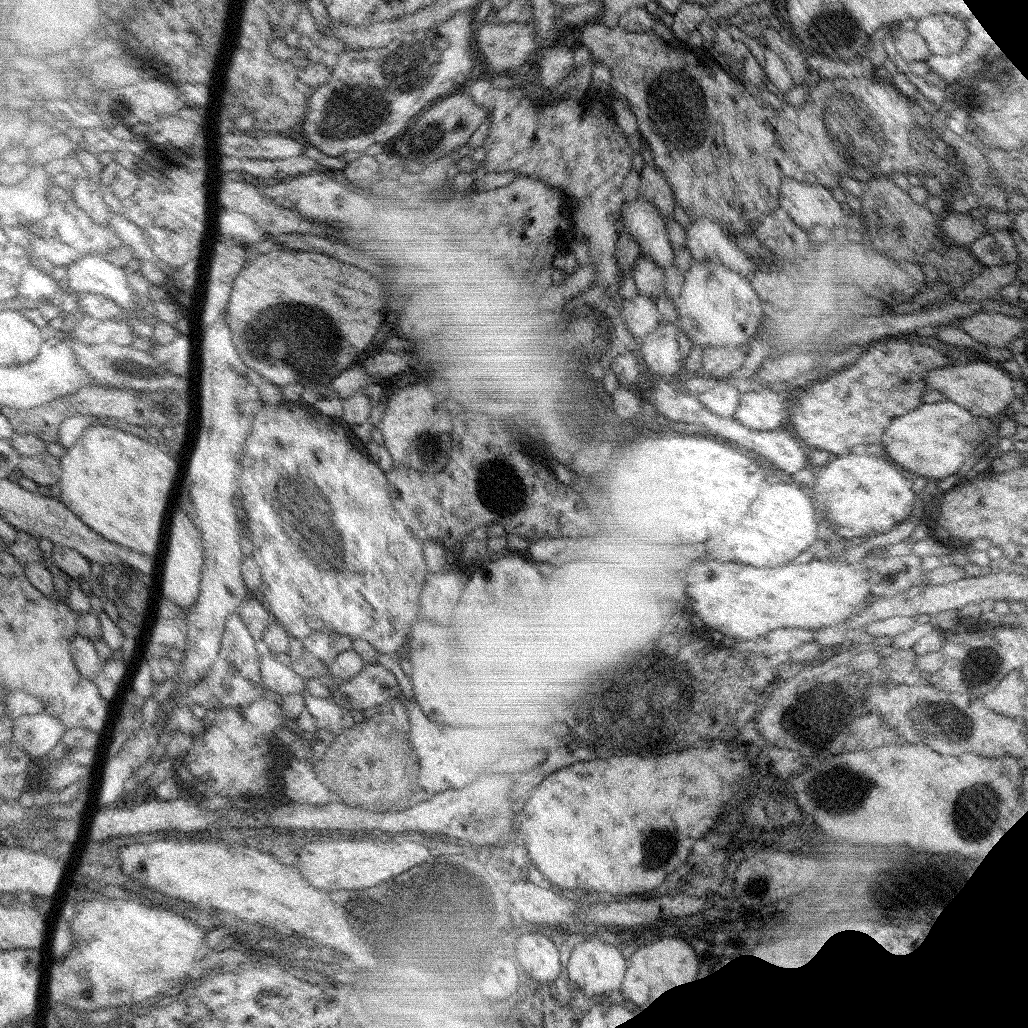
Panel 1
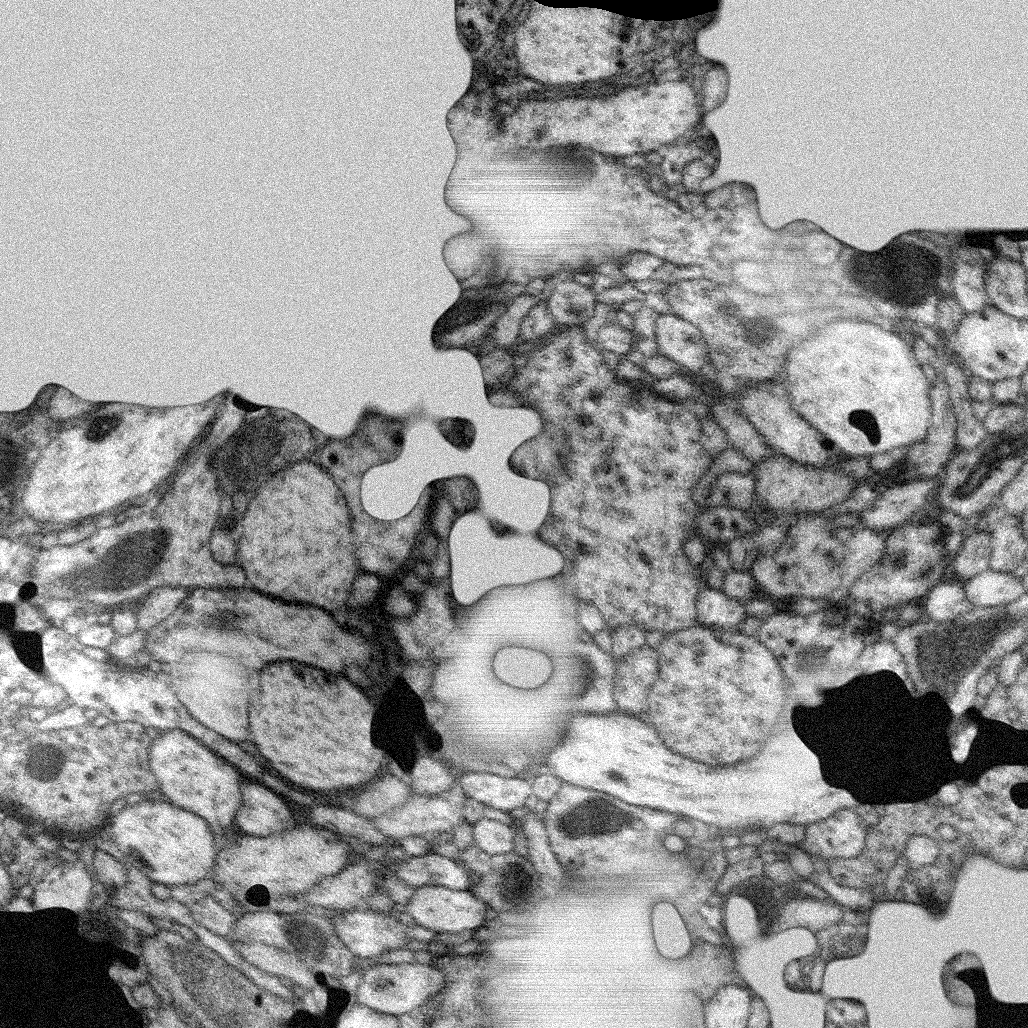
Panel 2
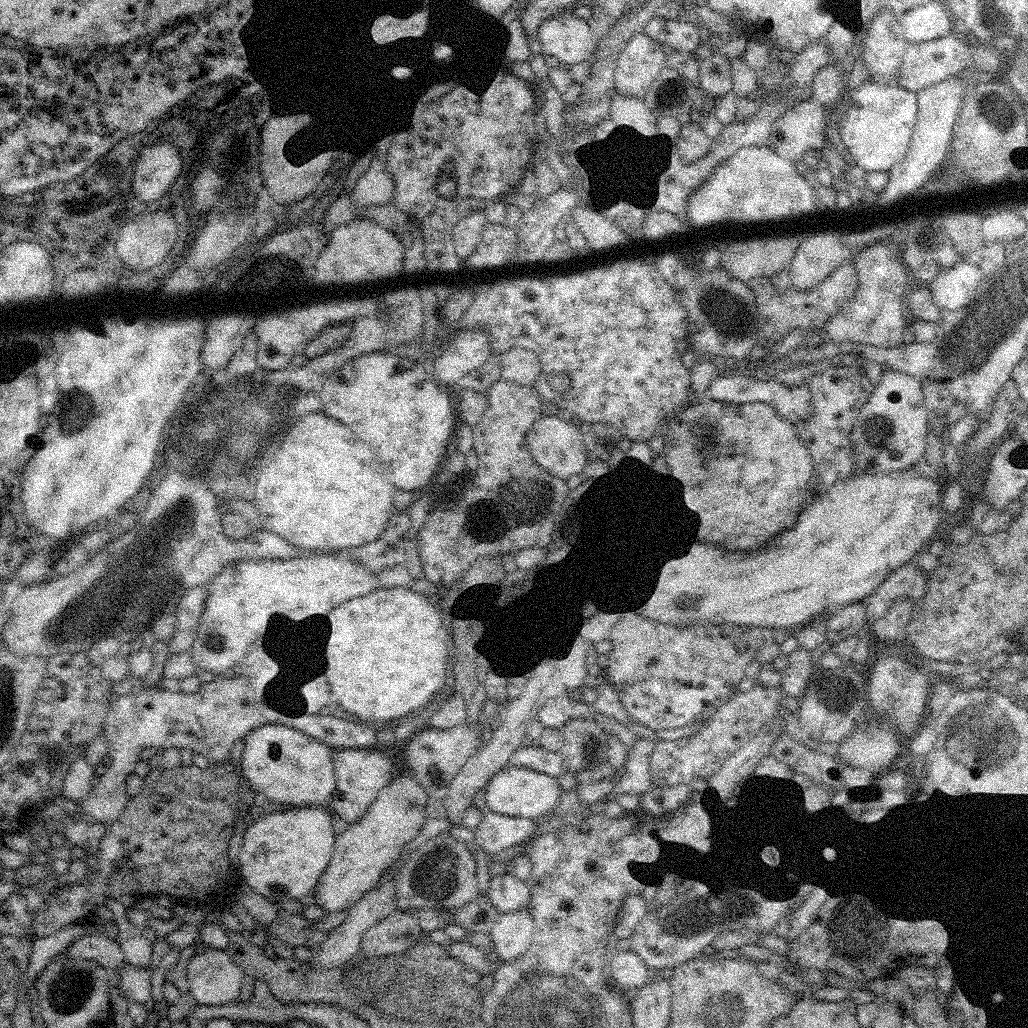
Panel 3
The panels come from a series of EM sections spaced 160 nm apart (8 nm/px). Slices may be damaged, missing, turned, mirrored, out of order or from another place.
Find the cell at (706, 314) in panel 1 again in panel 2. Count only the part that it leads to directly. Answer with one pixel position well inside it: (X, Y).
(439, 909)

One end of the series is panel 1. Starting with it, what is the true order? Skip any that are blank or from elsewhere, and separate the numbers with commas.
1, 3, 2

